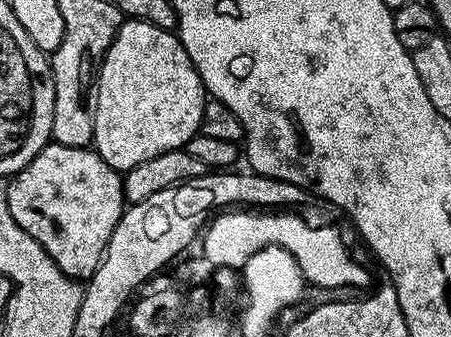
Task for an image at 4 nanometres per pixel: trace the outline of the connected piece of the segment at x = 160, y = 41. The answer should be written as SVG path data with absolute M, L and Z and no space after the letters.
M124 19L97 69L97 87L93 92L94 151L122 174L133 166L141 166L141 162L149 162L149 158L157 158L157 154L186 148L193 137L200 135L201 114L208 99L207 89L174 31L166 32L144 20Z

